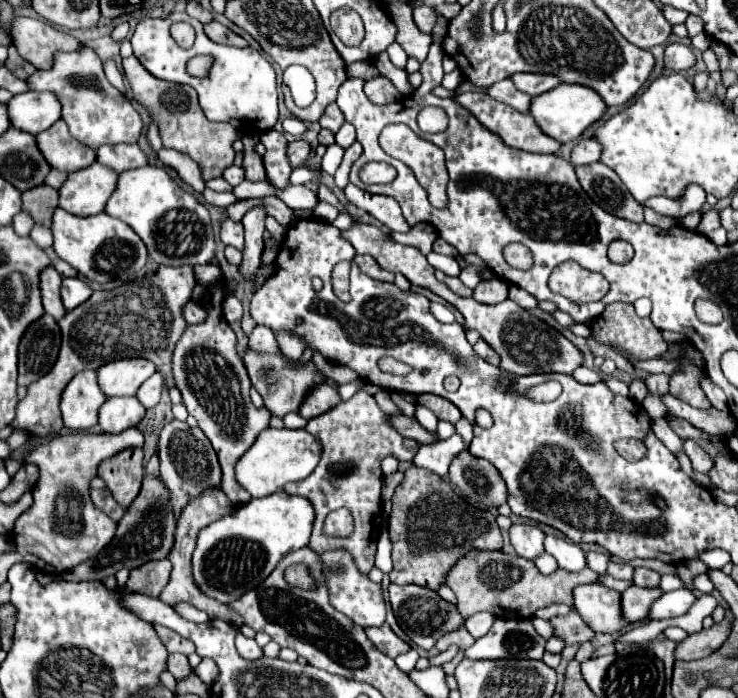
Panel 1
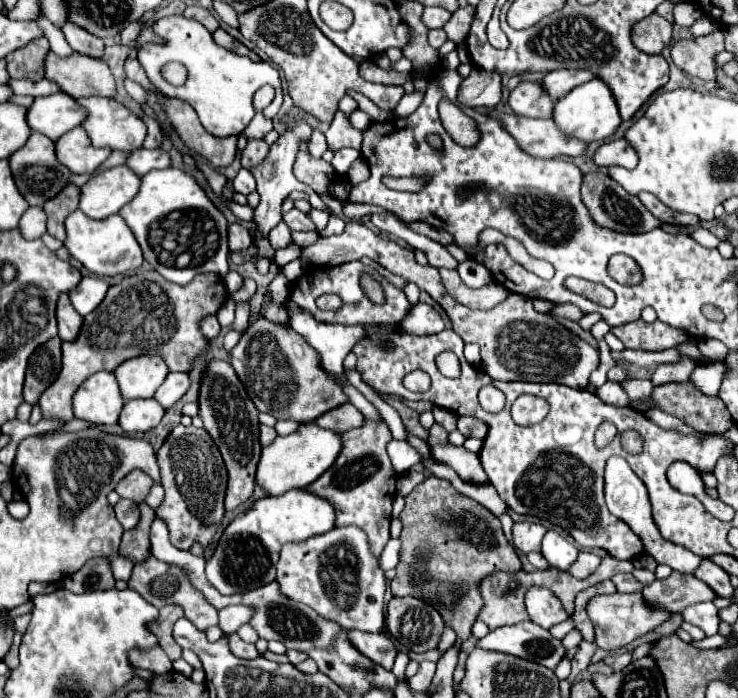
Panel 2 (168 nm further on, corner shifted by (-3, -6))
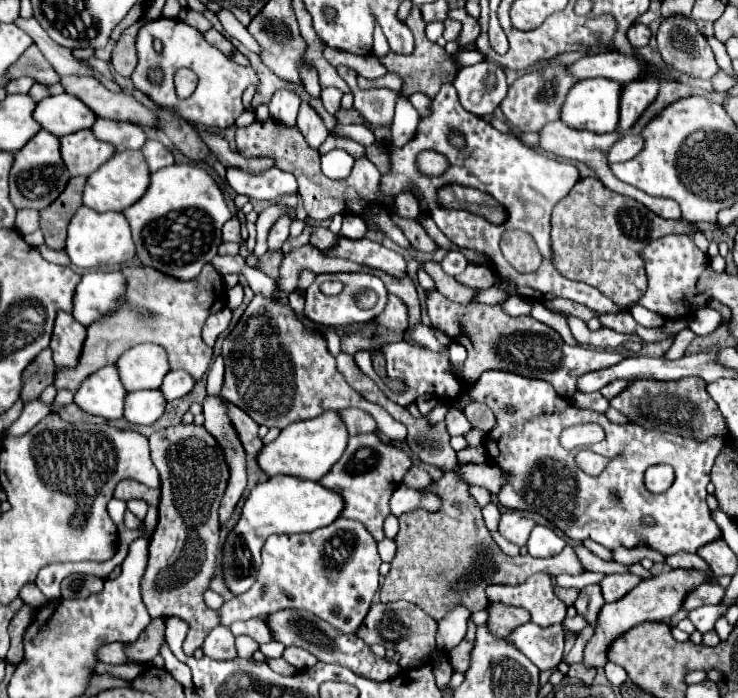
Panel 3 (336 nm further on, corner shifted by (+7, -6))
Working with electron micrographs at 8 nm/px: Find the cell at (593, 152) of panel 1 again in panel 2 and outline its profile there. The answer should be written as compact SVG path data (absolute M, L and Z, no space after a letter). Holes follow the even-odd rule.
M608 141L602 143L596 151L594 151L594 163L598 167L610 167L610 165L622 165L626 169L636 167L638 163L638 155L634 155L634 149L624 141Z

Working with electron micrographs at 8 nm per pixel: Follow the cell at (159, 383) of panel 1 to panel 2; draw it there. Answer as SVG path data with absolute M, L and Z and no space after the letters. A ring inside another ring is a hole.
M168 373L164 383L156 389L154 399L158 399L158 403L162 403L162 407L168 409L188 391L188 385L190 385L188 373Z

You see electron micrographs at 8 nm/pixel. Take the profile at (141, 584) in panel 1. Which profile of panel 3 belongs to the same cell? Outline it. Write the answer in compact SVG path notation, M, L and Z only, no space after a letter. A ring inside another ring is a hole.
M194 423L156 431L150 437L150 457L162 479L162 499L160 499L160 519L150 537L150 547L148 547L150 557L142 579L142 599L152 617L176 615L190 623L190 631L184 641L184 653L192 655L198 647L202 647L208 631L212 631L220 623L218 611L210 609L204 603L204 591L210 587L210 579L218 569L218 555L220 555L218 507L226 491L230 471L216 439L202 425L194 425Z

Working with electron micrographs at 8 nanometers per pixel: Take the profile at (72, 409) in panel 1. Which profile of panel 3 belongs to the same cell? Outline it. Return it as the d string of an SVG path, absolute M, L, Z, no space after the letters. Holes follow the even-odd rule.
M108 365L92 373L76 391L74 403L90 415L106 417L108 421L124 415L126 389L120 383L116 365Z

